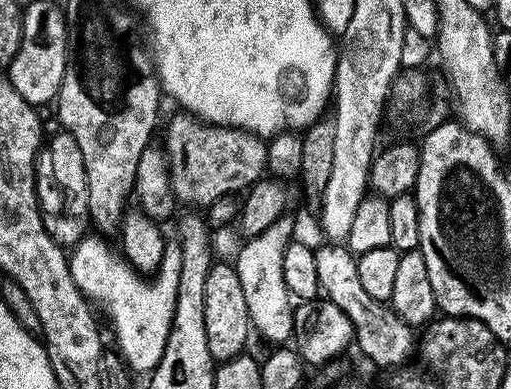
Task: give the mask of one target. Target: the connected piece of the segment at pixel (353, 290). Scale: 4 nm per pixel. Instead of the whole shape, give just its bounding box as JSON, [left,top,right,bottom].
[315,244,415,368]

